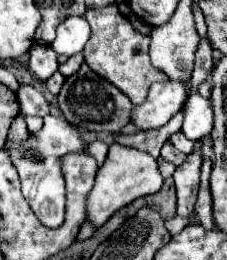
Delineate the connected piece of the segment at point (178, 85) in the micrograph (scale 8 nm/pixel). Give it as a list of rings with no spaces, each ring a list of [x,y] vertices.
[[[173,81],[167,83],[153,83],[145,103],[135,107],[135,115],[131,115],[133,123],[139,123],[145,129],[157,129],[165,125],[175,113],[181,111],[187,99],[189,81]]]

